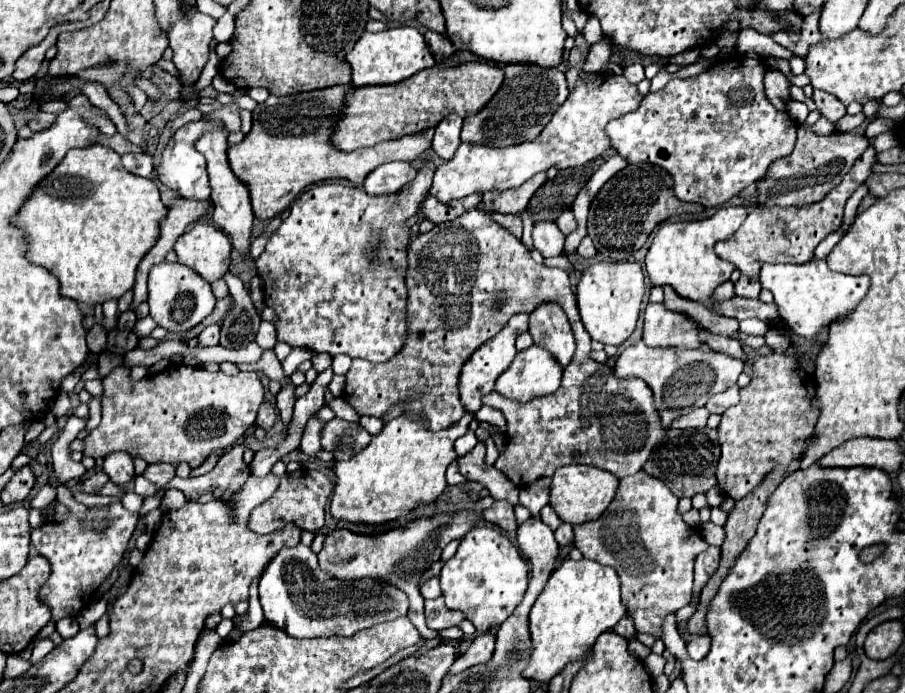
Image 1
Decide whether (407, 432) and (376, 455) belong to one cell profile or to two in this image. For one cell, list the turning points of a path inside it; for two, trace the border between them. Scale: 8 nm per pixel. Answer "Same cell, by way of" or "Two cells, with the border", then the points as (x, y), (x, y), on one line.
Same cell, by way of (395, 456)

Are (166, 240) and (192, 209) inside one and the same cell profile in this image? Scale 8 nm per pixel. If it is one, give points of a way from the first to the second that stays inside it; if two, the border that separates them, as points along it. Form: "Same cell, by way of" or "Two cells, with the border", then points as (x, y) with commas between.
Same cell, by way of (180, 225)

